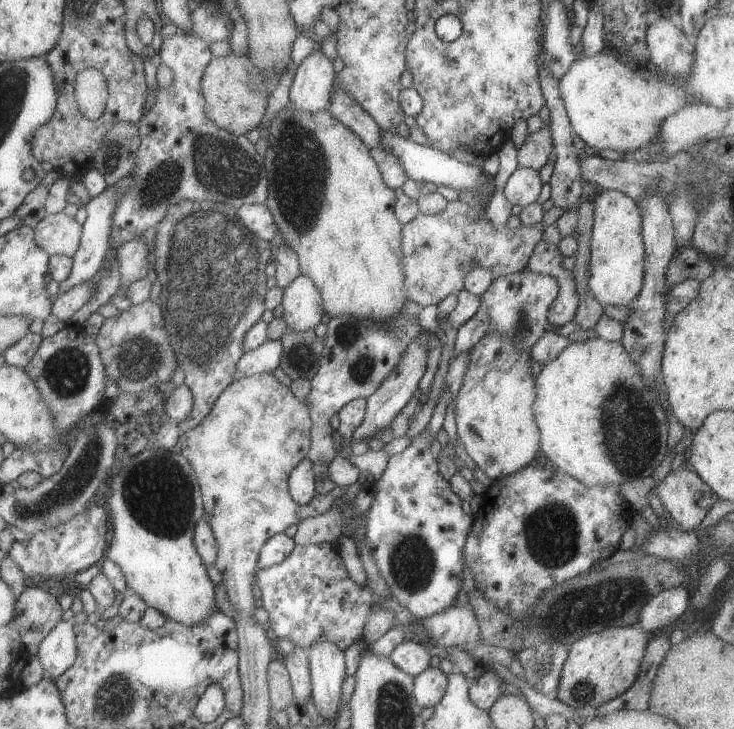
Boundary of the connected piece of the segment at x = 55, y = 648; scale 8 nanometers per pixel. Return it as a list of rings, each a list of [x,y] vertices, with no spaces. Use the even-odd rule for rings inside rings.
[[[71,620],[57,622],[38,647],[37,658],[51,680],[64,674],[75,661],[77,646]]]

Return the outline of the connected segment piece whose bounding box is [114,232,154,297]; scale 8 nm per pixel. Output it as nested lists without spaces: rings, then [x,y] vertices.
[[[153,232],[146,233],[142,238],[137,240],[129,240],[122,244],[115,252],[119,266],[119,288],[114,296],[122,296],[125,294],[125,288],[131,282],[146,278],[148,270],[147,254],[151,253],[148,250],[148,245],[152,244],[151,237]]]

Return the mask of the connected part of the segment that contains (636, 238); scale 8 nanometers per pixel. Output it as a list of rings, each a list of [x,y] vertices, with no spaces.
[[[599,189],[593,198],[591,256],[587,286],[600,308],[627,306],[641,292],[644,272],[644,247],[641,214],[637,204],[617,190]]]

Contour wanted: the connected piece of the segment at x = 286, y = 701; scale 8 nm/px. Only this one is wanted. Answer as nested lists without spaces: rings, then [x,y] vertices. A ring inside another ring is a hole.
[[[274,658],[267,666],[267,684],[270,706],[273,712],[283,711],[293,704],[292,689],[285,665]]]

